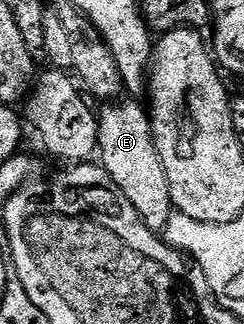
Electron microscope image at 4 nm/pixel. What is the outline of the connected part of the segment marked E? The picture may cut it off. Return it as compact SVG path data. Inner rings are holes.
M113 101L108 104L105 112L100 112L98 125L98 148L99 163L115 181L115 185L131 201L133 208L139 213L139 217L151 230L158 233L164 232L169 224L170 215L174 214L172 195L169 192L167 173L160 163L160 157L156 153L156 145L152 135L152 125L150 123L150 114L144 106L137 103L121 103L122 101Z

